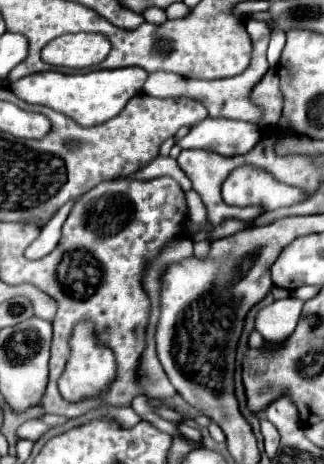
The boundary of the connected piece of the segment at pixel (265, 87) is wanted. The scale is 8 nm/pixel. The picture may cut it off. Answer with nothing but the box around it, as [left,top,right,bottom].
[251,68,283,126]

